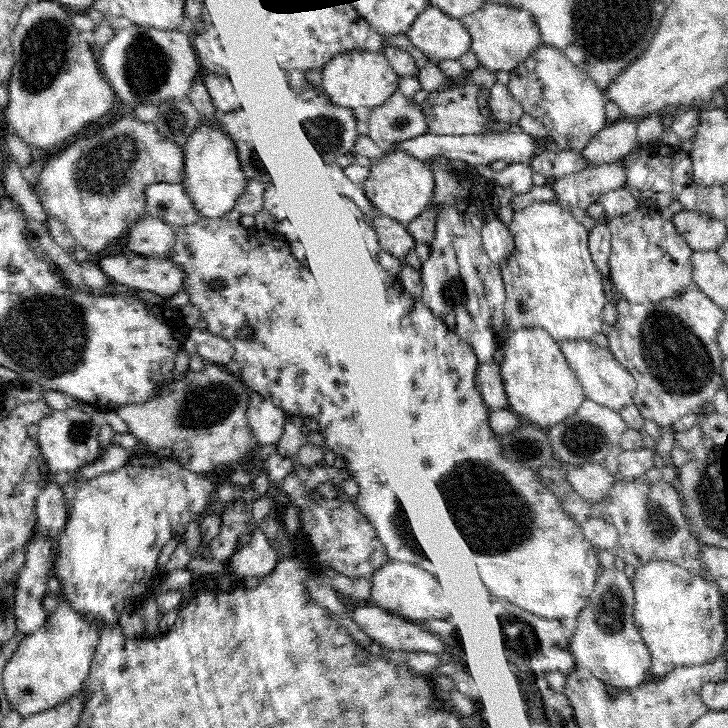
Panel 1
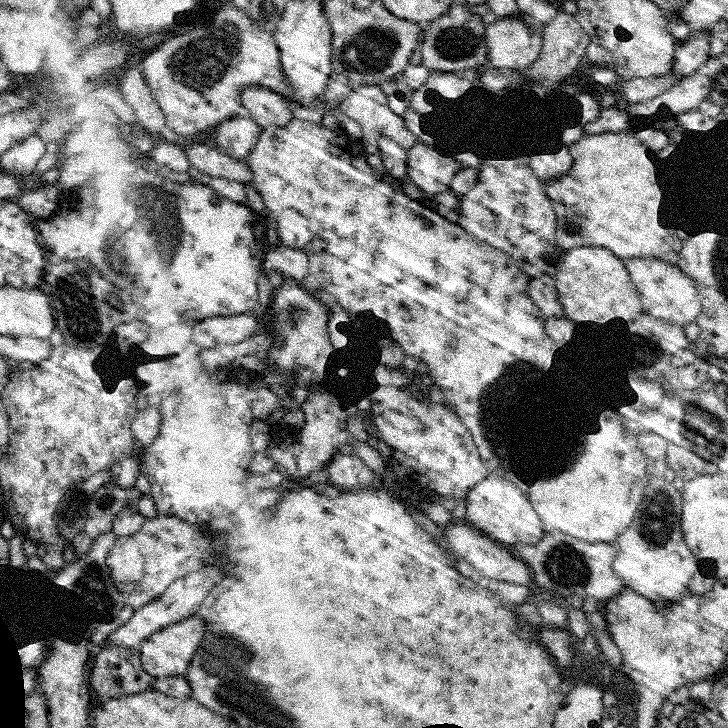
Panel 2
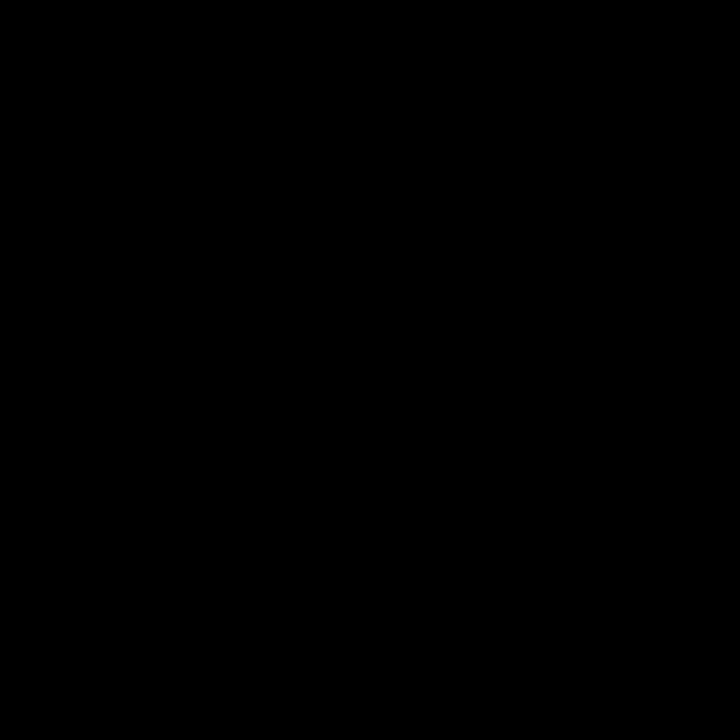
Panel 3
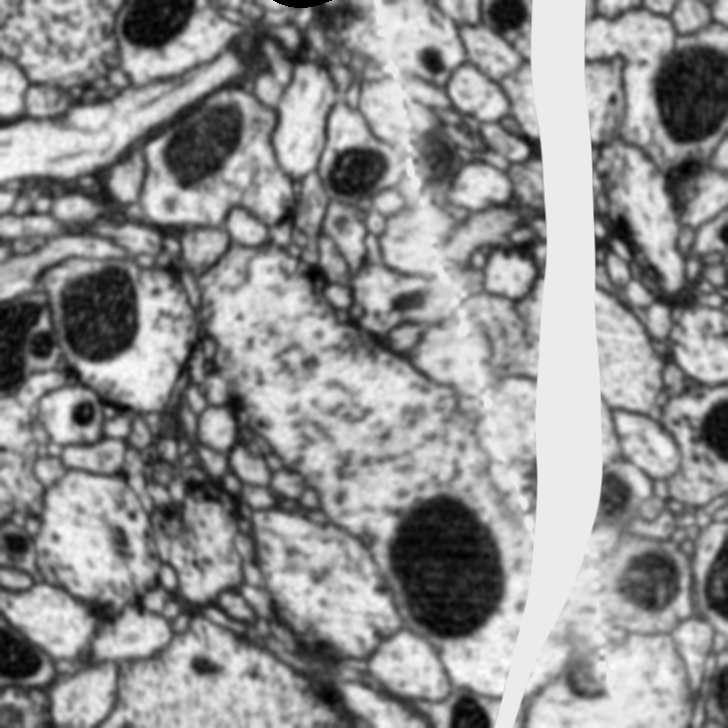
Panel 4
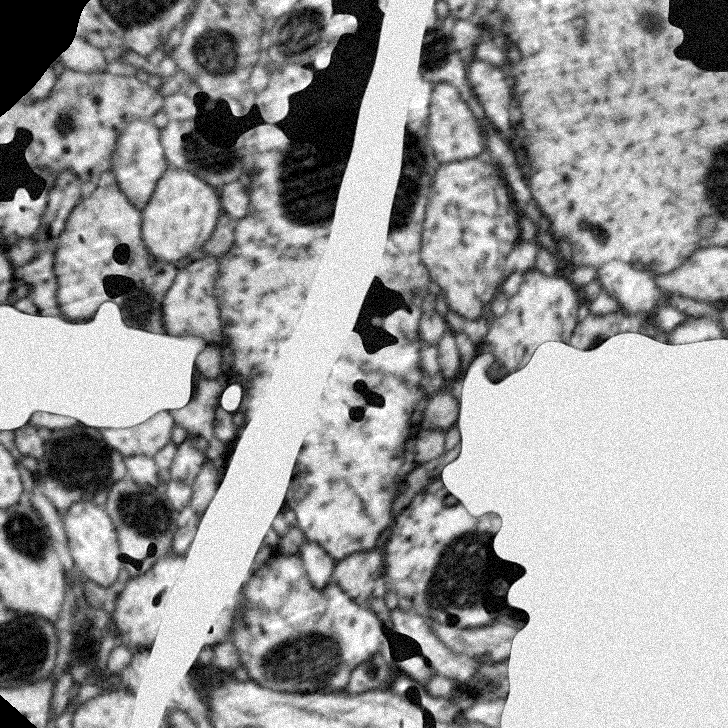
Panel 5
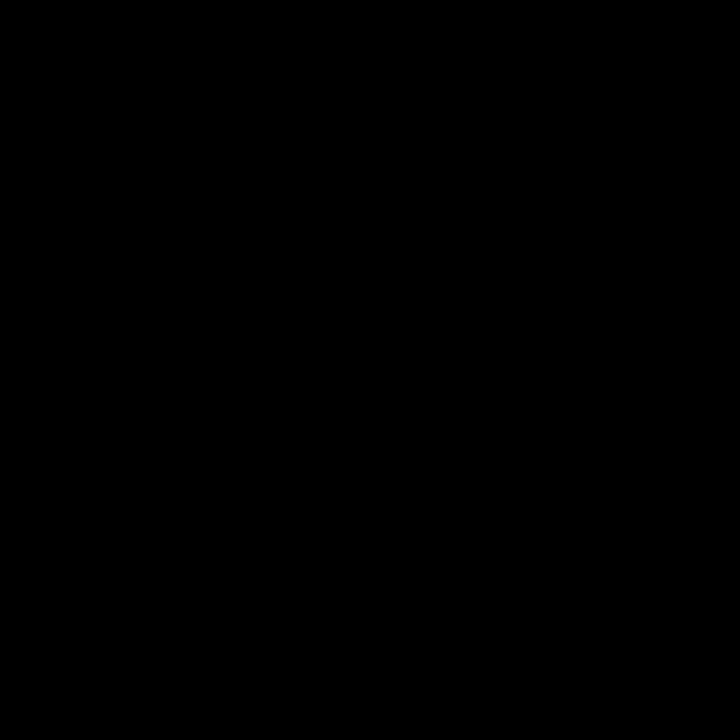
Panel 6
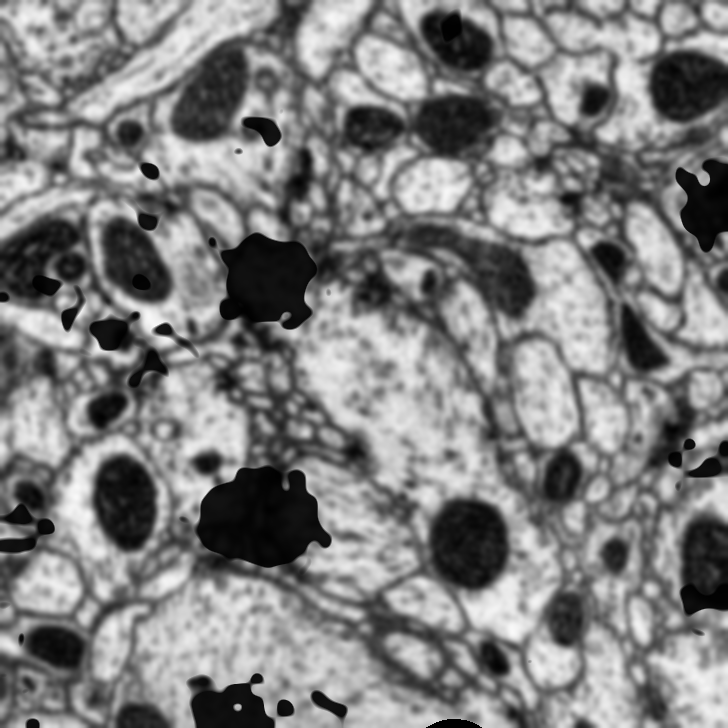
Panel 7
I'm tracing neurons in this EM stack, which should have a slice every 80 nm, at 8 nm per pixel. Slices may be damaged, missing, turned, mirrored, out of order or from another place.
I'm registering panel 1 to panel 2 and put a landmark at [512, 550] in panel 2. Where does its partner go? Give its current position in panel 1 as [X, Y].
[421, 626]

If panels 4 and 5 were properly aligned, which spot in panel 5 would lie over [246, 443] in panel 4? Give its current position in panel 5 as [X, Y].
[434, 383]

